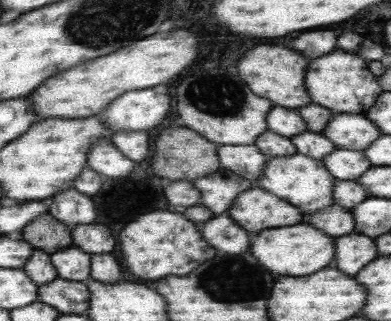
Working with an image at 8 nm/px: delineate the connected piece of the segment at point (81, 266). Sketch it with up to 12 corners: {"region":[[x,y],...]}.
{"region":[[74,245],[51,253],[58,277],[92,277],[92,255]]}

